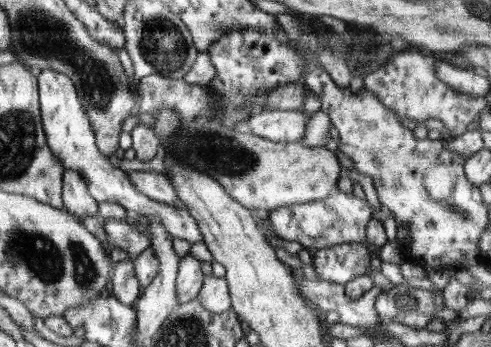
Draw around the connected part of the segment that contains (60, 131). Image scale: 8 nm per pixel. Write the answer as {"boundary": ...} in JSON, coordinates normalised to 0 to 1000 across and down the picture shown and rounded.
{"boundary":[[[86,202],[75,225],[75,239],[84,349],[94,403],[98,406],[98,424],[110,452],[124,464],[132,490],[149,487],[163,501],[163,510],[175,527],[183,565],[206,597],[218,585],[240,588],[257,608],[273,605],[299,628],[312,625],[312,631],[320,631],[354,686],[379,689],[389,703],[413,695],[413,677],[401,637],[381,602],[363,602],[350,588],[334,588],[301,573],[297,562],[289,562],[265,527],[261,499],[238,484],[218,450],[204,441],[193,415],[193,392],[179,331],[167,311],[153,248],[134,216],[108,202]]]}

